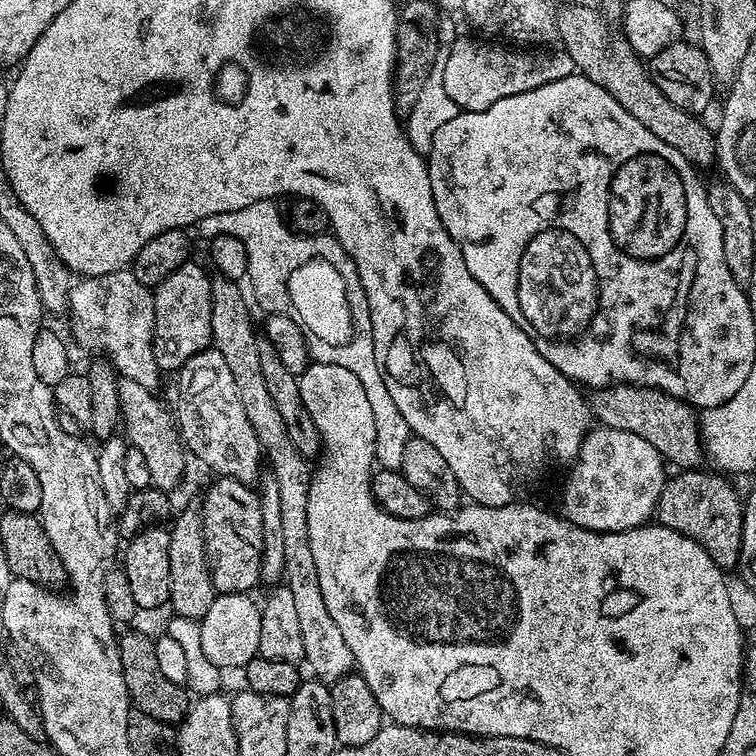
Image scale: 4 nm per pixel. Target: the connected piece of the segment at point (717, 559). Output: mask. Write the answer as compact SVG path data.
M680 470L676 477L669 479L660 495L658 509L659 523L670 530L698 542L712 561L722 570L729 570L741 563L740 547L742 546L742 526L744 510L742 496L732 489L731 479L723 475L715 476L705 470Z

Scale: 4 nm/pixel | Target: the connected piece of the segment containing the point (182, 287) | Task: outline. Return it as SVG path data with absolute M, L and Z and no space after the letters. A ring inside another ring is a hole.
M189 262L178 266L174 274L169 274L162 283L155 285L152 293L154 298L154 362L158 362L161 373L179 373L194 354L210 347L212 342L212 331L210 330L210 306L212 305L212 276L204 273L204 268L195 262Z

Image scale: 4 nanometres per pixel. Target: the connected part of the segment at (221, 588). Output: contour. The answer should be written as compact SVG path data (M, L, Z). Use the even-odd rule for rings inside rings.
M221 476L208 488L202 503L202 515L204 518L204 552L208 555L208 571L212 574L212 585L216 587L217 593L251 593L255 584L261 583L260 559L262 558L262 510L260 509L260 497L249 485L238 482L232 476Z

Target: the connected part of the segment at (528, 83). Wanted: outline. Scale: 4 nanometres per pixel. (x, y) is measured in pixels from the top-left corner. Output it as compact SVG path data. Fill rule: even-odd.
M460 34L446 48L448 57L444 63L442 86L446 86L446 94L454 98L457 109L462 112L486 110L502 98L546 86L546 82L558 82L558 78L566 78L577 71L570 54L563 50L525 50L504 42L476 39L480 40L471 40L470 37Z

